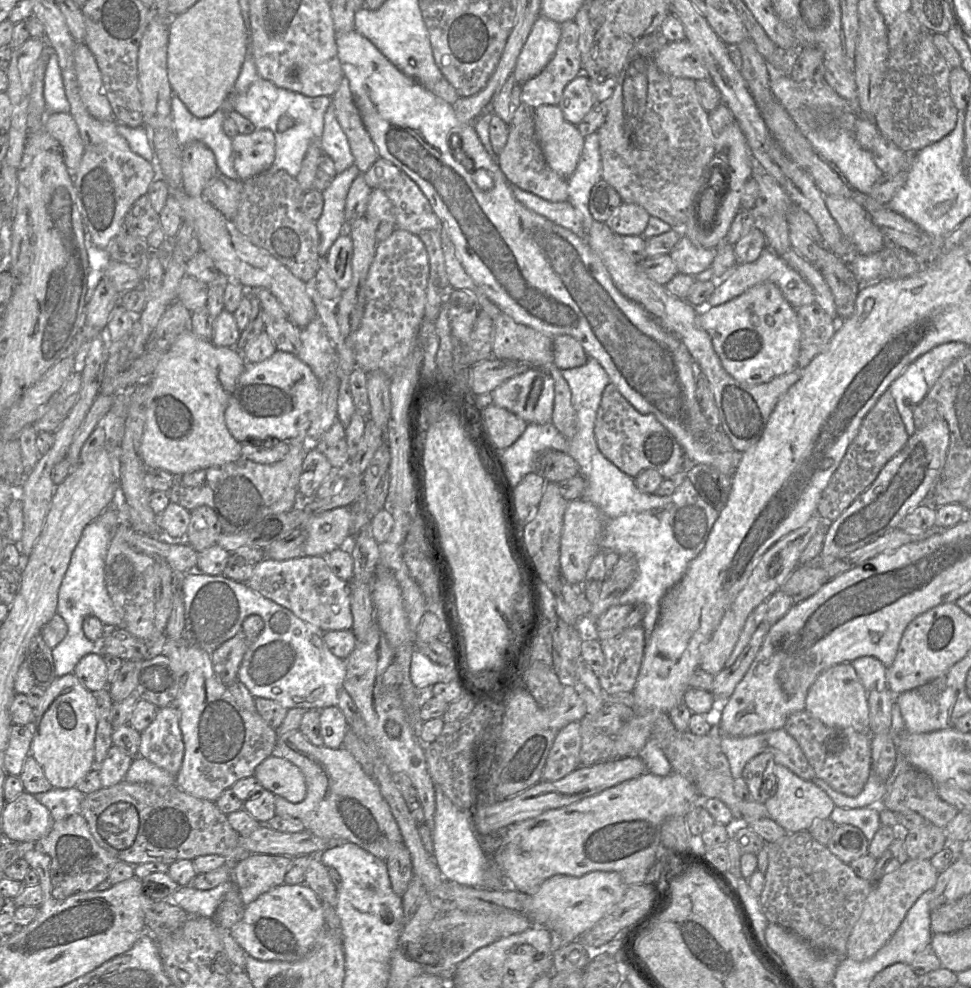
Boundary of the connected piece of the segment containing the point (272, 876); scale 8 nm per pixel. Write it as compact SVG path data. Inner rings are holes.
M251 854L232 866L232 881L239 889L242 903L247 906L260 895L284 884L292 857Z

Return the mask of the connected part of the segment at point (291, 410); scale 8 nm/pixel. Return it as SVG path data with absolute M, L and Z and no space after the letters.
M276 350L269 358L247 364L225 410L225 422L240 443L289 440L305 435L320 407L320 380L295 354Z

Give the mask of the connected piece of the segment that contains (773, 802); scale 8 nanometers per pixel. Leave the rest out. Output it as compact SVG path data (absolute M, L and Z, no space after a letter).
M781 764L774 765L773 773L777 779L776 790L764 804L769 818L783 827L787 833L809 830L816 821L829 818L835 804L813 781L798 777Z

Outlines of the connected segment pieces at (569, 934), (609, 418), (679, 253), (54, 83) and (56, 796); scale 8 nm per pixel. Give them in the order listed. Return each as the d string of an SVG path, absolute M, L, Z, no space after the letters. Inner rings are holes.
M591 871L580 877L557 874L546 879L531 896L526 916L532 925L544 926L551 936L554 953L590 930L608 911L619 903L627 889L621 876L613 871Z
M611 381L601 396L594 435L600 452L633 479L646 469L656 469L664 478L671 478L685 468L684 450L674 435L655 415L637 411Z
M682 236L669 253L678 273L696 276L710 267L716 256L716 248L695 245L687 236Z
M55 53L49 57L44 75L44 100L47 113L69 113L67 99L58 58Z
M77 787L58 789L33 795L50 812L54 821L63 820L74 814L81 813L81 802L85 797Z

